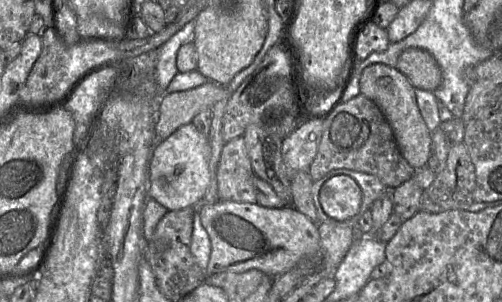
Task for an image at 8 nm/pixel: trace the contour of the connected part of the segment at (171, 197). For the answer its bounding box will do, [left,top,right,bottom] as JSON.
[147,122,211,213]

